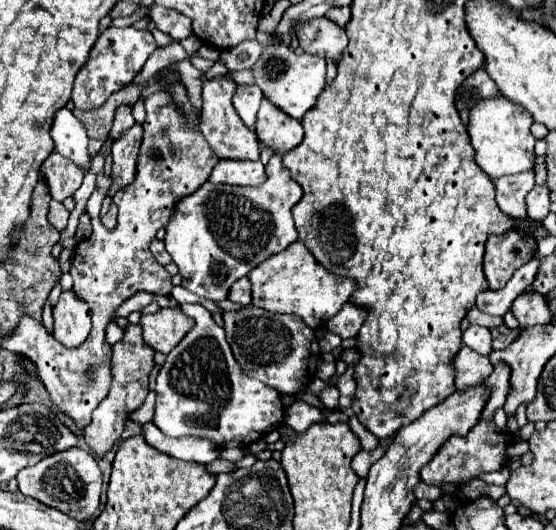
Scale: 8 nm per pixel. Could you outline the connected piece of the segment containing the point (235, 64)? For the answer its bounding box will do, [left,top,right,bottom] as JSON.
[220,40,264,72]

